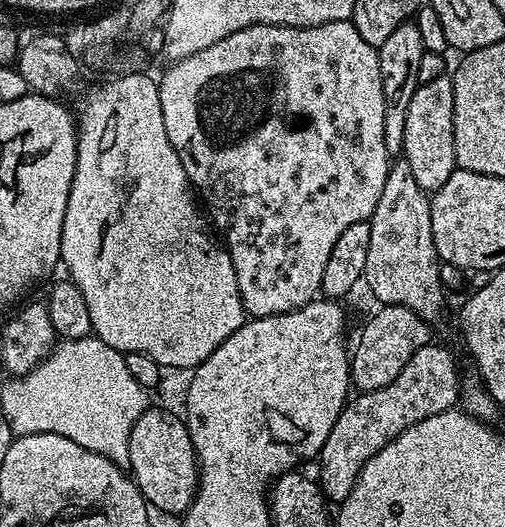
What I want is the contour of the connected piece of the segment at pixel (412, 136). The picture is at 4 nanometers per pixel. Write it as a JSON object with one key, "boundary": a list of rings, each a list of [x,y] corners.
{"boundary":[[[447,73],[438,76],[438,80],[420,83],[414,96],[410,96],[402,161],[410,164],[410,172],[414,180],[418,180],[418,188],[426,192],[442,188],[458,168],[454,156],[454,84]]]}

